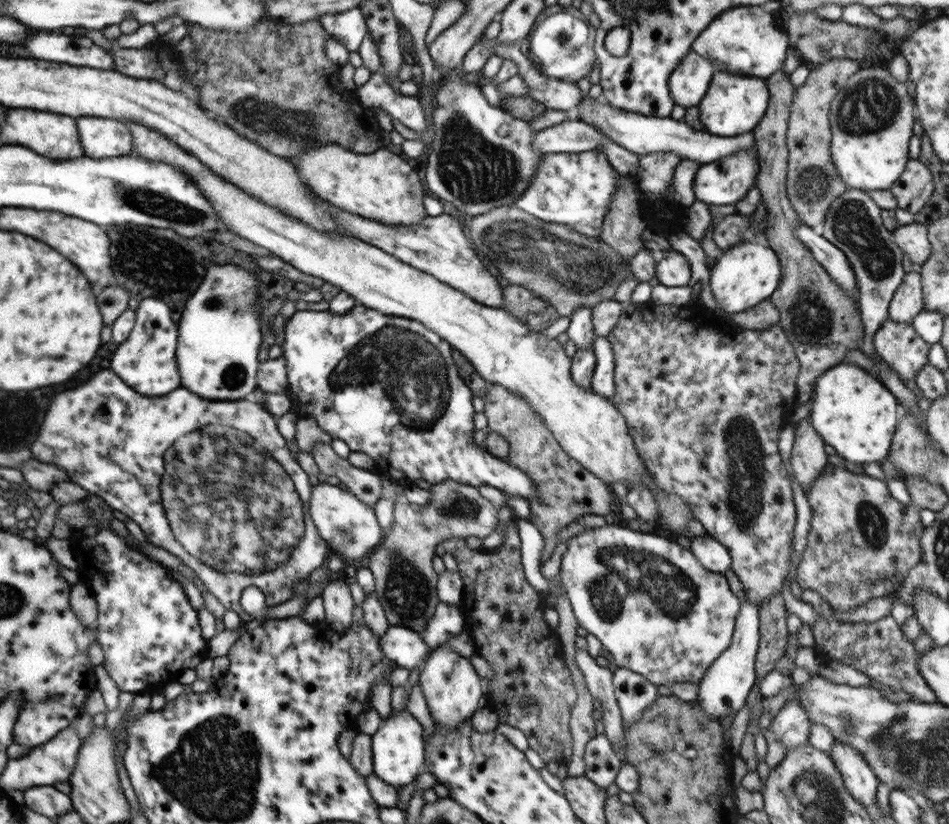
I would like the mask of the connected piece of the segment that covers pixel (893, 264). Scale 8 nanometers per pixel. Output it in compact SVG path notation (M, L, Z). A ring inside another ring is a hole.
M848 188L835 198L828 209L821 234L828 242L838 247L848 258L857 280L857 305L863 322L863 338L859 350L875 359L874 333L889 316L889 306L894 293L901 286L905 272L902 269L902 250L894 242L893 231L889 231L881 219L881 208L871 199L867 191Z

